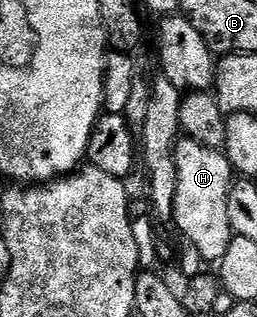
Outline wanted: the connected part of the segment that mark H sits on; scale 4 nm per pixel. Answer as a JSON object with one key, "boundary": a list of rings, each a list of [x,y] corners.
{"boundary":[[[187,137],[176,140],[175,156],[176,168],[178,169],[178,193],[174,197],[171,222],[176,223],[177,229],[184,234],[183,242],[187,246],[198,249],[200,258],[205,264],[219,264],[220,259],[226,257],[226,249],[230,249],[230,241],[234,237],[226,213],[226,197],[234,182],[234,172],[230,161],[224,156],[223,150],[215,151]]]}

